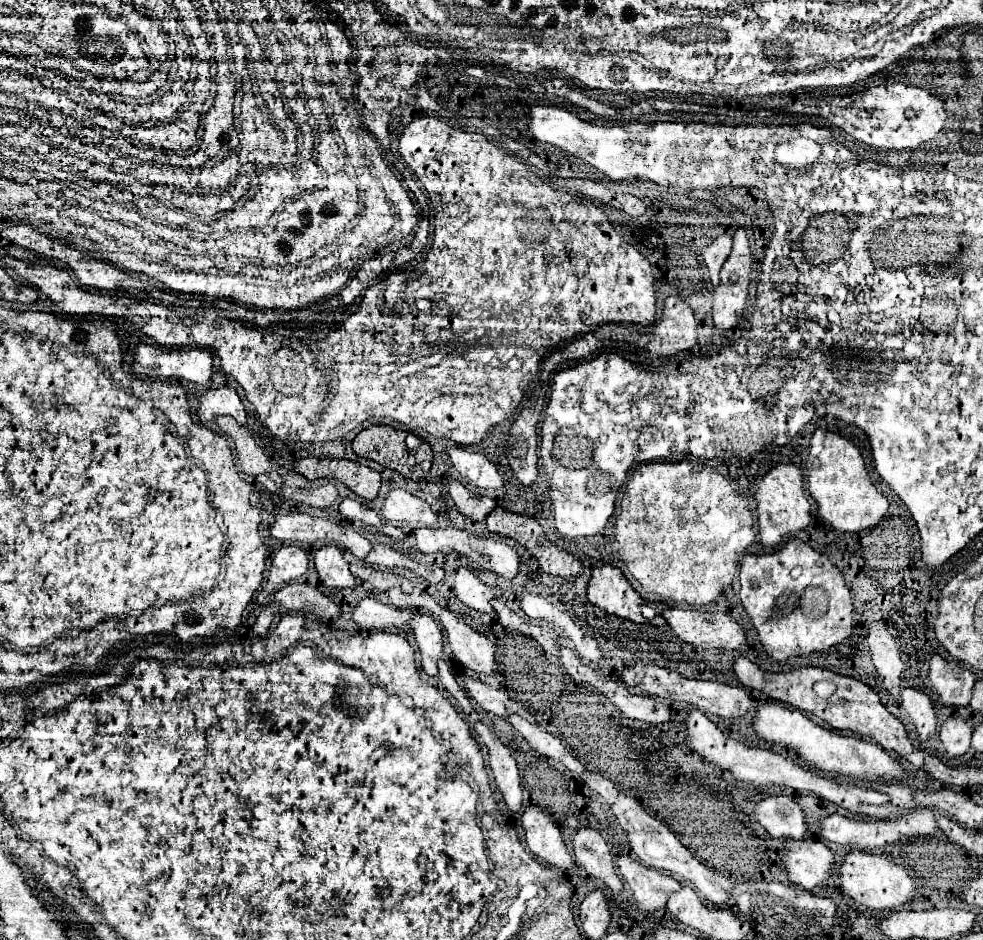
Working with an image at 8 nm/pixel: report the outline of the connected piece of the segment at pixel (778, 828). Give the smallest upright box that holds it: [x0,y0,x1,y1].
[756,795,808,839]

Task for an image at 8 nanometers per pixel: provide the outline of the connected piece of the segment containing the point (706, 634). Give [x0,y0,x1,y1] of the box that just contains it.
[662,609,746,649]

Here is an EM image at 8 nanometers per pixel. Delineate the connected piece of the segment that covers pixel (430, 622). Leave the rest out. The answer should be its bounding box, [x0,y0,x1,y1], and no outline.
[410,615,442,675]

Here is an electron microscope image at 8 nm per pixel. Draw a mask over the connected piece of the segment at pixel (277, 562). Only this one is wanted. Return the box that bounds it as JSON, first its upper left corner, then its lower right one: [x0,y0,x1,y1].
[268,545,308,585]

